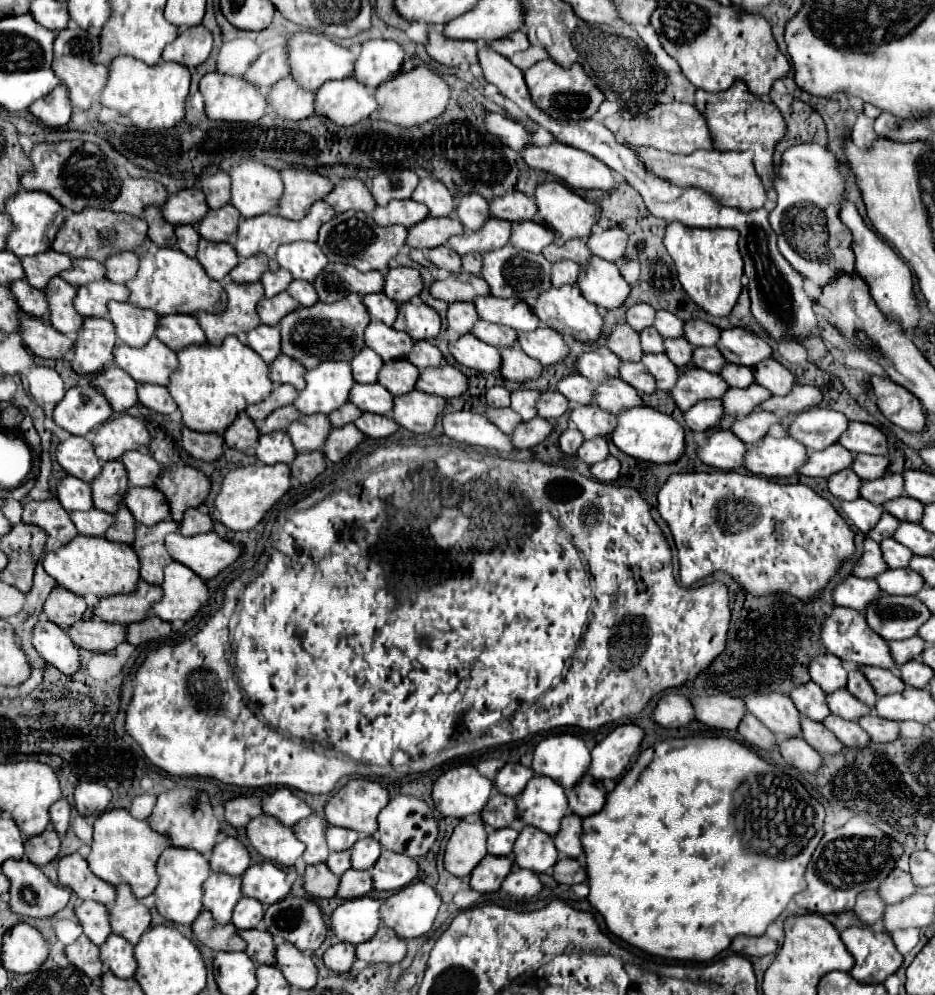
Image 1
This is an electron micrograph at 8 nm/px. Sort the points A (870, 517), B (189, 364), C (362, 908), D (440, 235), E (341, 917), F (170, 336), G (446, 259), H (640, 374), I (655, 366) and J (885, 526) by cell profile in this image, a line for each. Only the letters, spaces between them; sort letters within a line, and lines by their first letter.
A
B
C E
D
F
G
H
I
J

